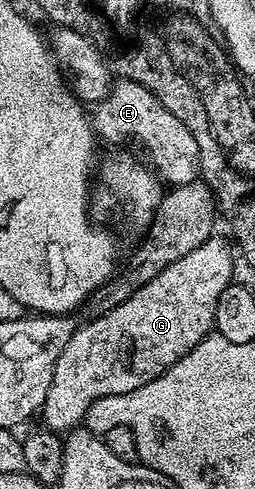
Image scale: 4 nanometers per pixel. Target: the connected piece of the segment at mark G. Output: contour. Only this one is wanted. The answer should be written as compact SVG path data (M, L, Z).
M212 236L181 260L160 269L153 280L133 293L129 300L79 326L57 356L52 383L41 409L42 425L52 432L70 432L86 419L89 408L97 399L133 392L141 388L141 384L157 380L157 376L177 364L177 360L184 358L204 336L212 333L218 300L221 292L233 282L231 273L234 270L235 262L226 244L218 236Z

